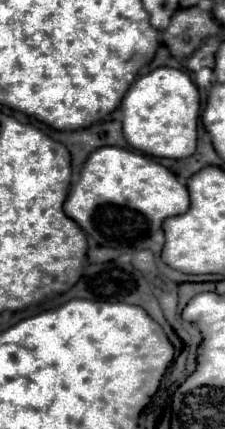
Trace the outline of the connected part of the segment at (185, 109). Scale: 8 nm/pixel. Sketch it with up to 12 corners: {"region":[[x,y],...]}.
{"region":[[184,71],[139,76],[111,117],[130,147],[196,151],[200,93]]}

